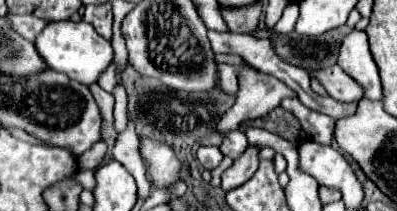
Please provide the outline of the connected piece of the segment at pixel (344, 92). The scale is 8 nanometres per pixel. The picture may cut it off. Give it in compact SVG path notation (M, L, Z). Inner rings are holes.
M333 66L333 68L321 68L317 72L309 72L315 74L321 84L325 86L327 94L333 96L339 102L359 102L365 96L365 90L361 88L361 84L357 84L341 66Z

